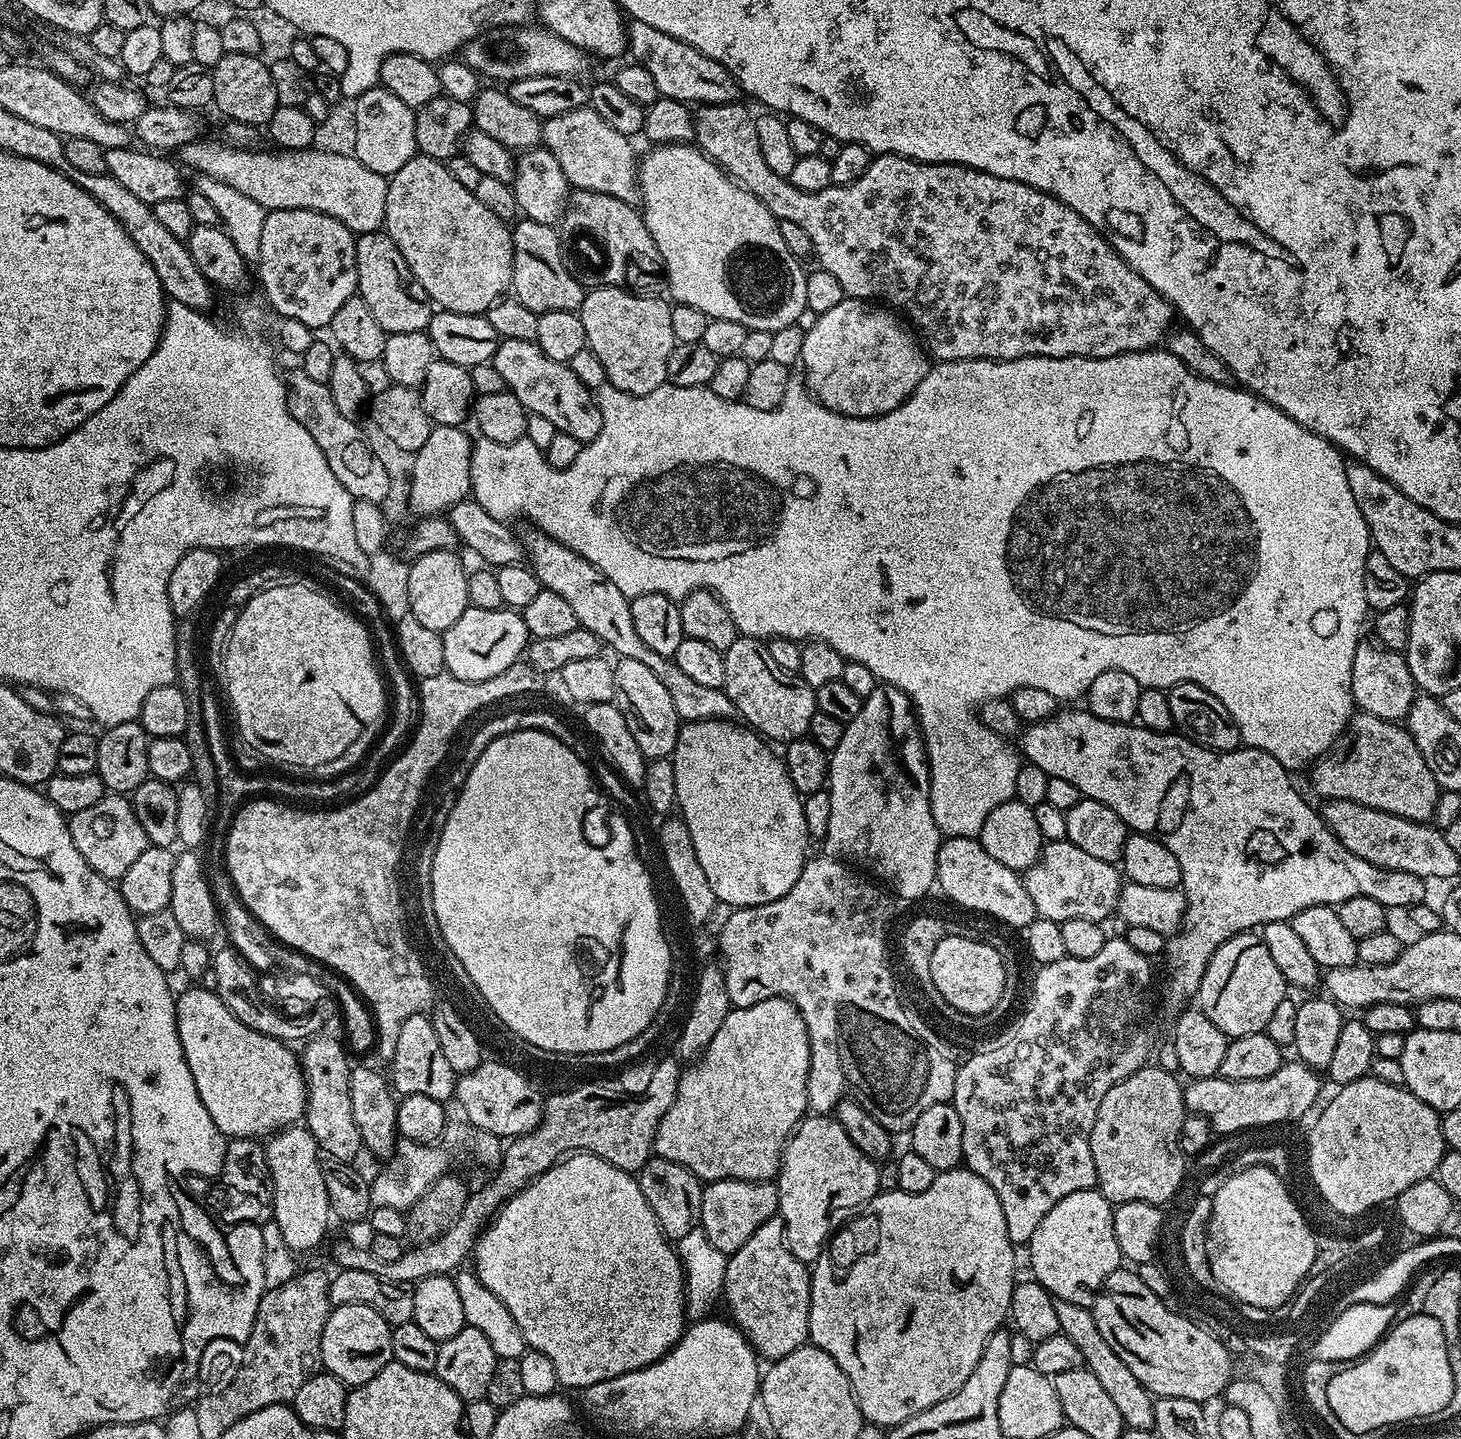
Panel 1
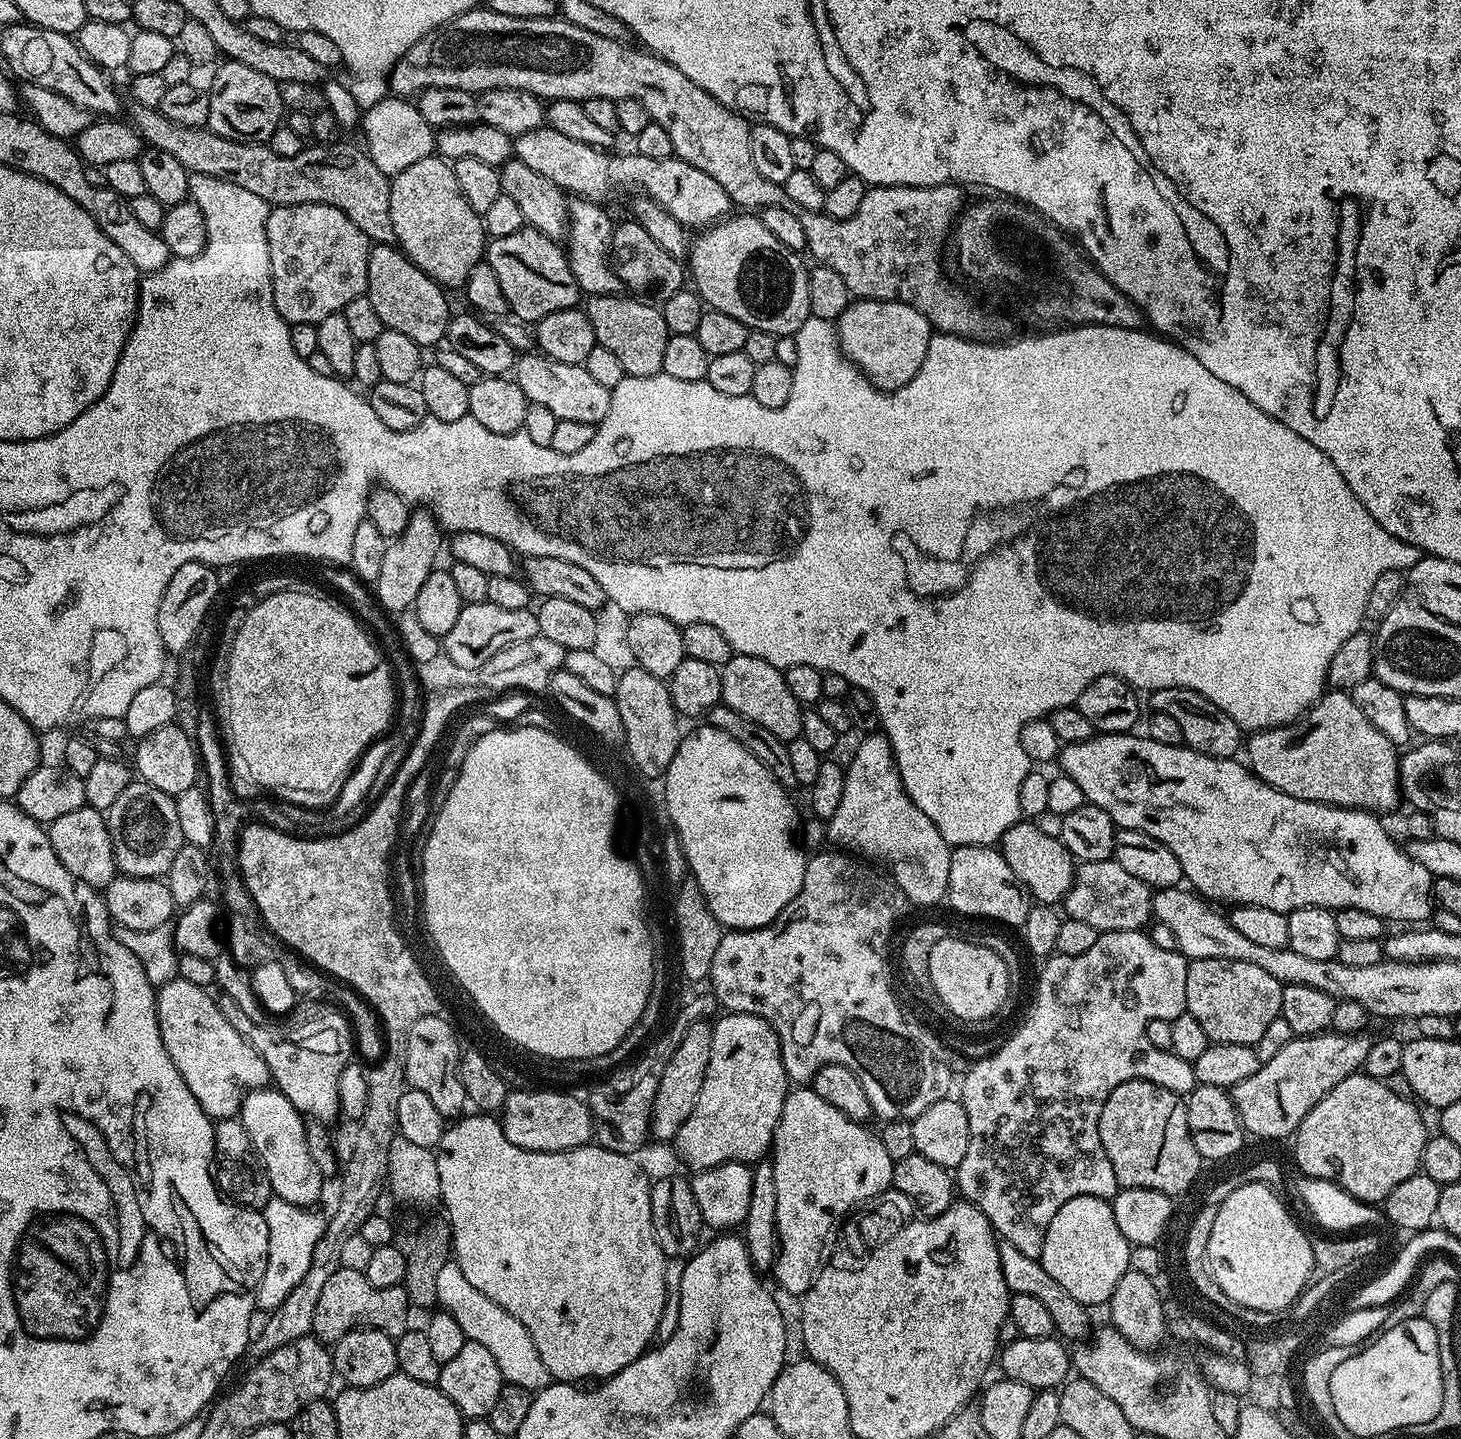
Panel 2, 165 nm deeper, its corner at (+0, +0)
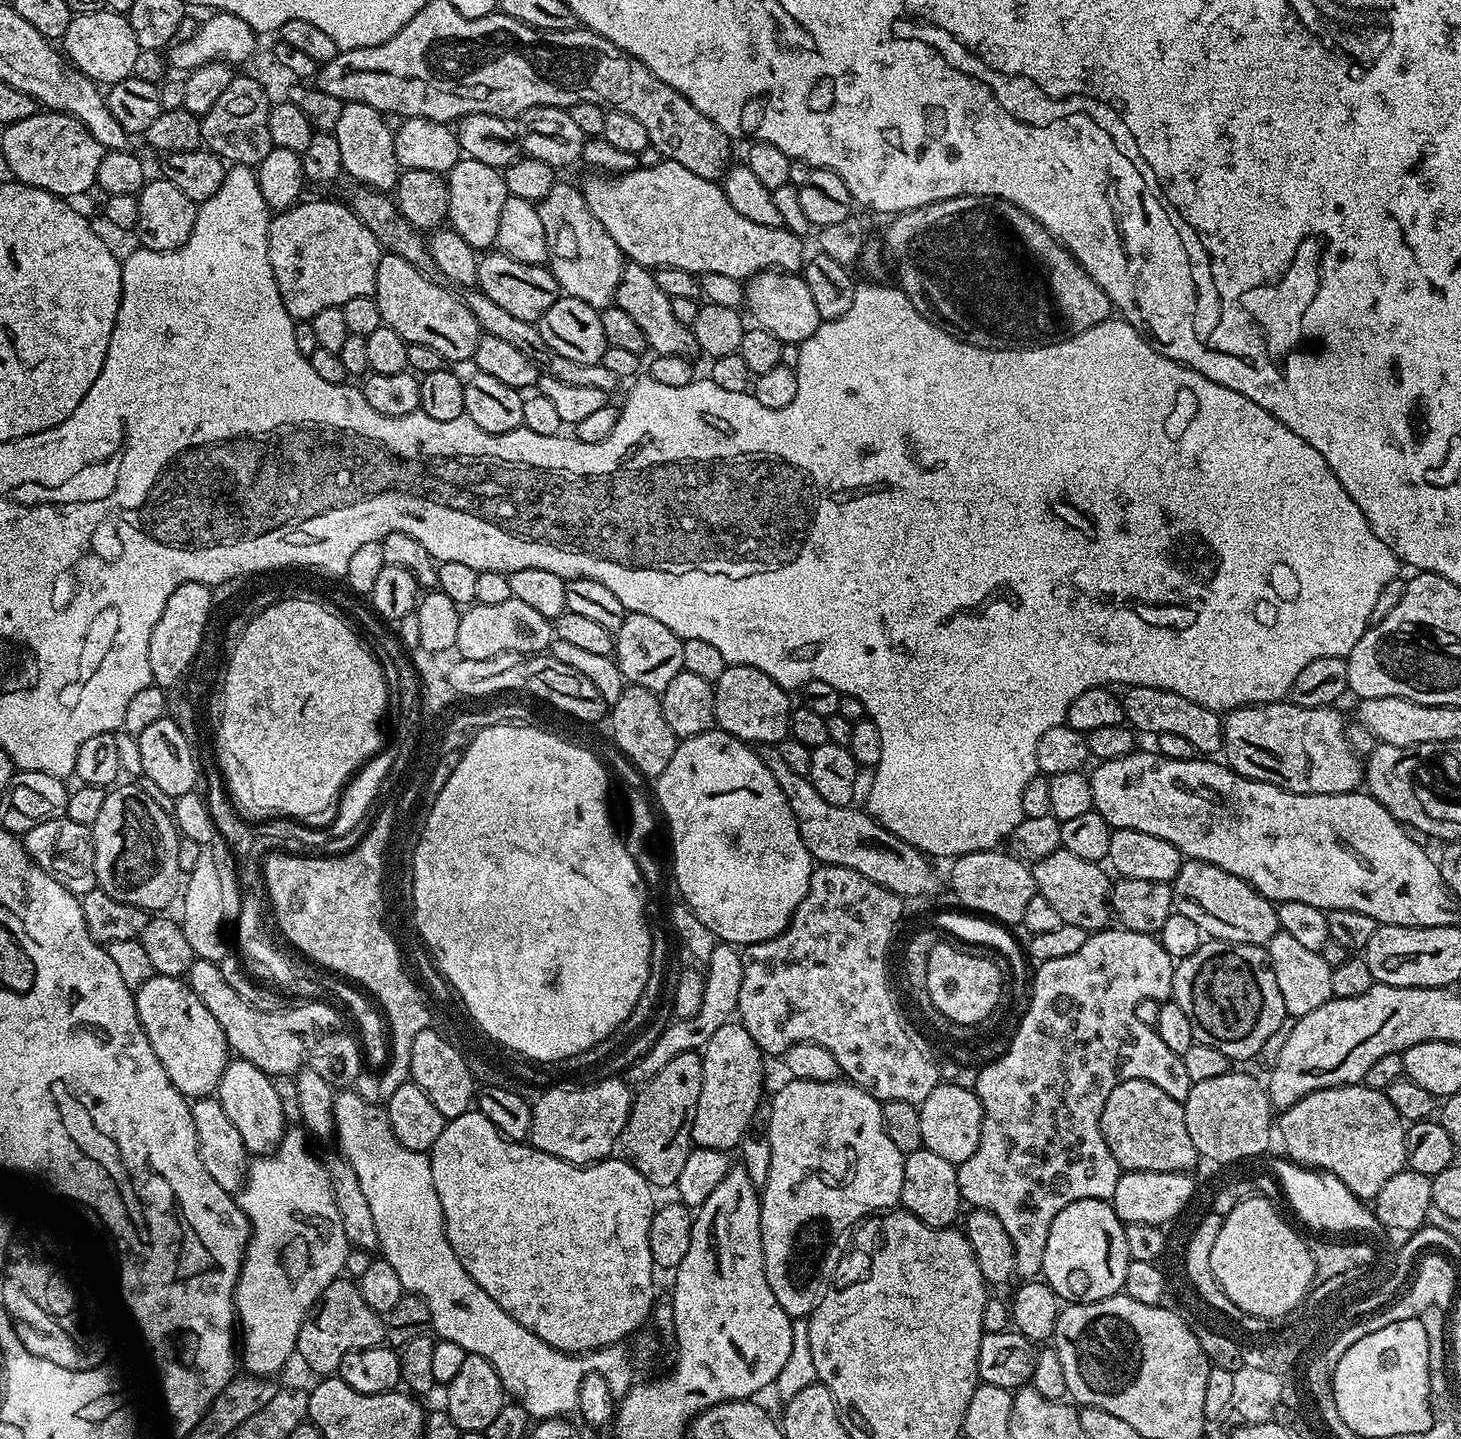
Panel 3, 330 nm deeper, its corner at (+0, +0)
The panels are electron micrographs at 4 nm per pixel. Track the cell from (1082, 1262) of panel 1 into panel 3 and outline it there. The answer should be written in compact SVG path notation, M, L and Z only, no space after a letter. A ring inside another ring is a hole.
M1075 1200L1054 1218L1046 1238L1042 1276L1061 1301L1089 1304L1117 1295L1123 1289L1130 1259L1124 1225L1107 1200Z

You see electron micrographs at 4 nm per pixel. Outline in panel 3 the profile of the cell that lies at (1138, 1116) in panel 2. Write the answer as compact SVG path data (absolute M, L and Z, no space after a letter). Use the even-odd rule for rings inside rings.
M1127 1080L1118 1086L1114 1086L1114 1090L1110 1090L1110 1098L1106 1098L1106 1106L1102 1106L1102 1118L1100 1119L1100 1129L1104 1135L1106 1146L1110 1146L1110 1154L1114 1154L1114 1158L1119 1162L1121 1169L1125 1172L1186 1172L1191 1173L1194 1166L1198 1164L1198 1153L1194 1142L1190 1142L1190 1130L1186 1130L1186 1114L1184 1113L1183 1103L1174 1098L1170 1098L1170 1094L1166 1094L1166 1090L1162 1090L1158 1086L1154 1086L1154 1082L1149 1080Z

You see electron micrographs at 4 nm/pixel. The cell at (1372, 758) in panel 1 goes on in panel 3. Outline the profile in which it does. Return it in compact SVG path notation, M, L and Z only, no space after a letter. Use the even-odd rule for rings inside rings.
M1291 702L1249 704L1233 708L1223 717L1223 759L1229 768L1251 780L1266 782L1294 794L1346 794L1357 791L1365 783L1364 764L1350 746L1346 720L1340 717L1339 707L1303 708Z

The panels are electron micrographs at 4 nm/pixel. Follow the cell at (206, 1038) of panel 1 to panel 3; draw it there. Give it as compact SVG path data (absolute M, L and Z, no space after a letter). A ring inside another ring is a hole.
M155 974L134 992L136 1009L144 1032L158 1054L170 1082L185 1098L211 1096L220 1087L220 1079L230 1059L230 1049L222 1026L206 1010L202 998L194 994L183 979Z

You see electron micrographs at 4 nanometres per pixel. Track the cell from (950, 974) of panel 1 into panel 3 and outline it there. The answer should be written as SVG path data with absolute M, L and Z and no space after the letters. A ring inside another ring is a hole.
M939 942L934 946L934 950L930 951L926 967L926 987L930 999L946 1018L956 1023L982 1023L993 1011L1001 1007L1000 991L1005 991L1006 988L1004 979L991 958L973 958L964 952L963 947L949 943Z

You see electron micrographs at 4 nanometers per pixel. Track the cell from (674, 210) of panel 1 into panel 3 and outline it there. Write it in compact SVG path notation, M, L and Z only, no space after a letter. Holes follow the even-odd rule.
M769 270L757 272L747 281L744 289L744 301L747 311L752 311L752 316L757 325L770 330L786 344L803 345L806 338L814 334L822 326L818 310L814 307L814 297L806 286L803 275L795 272L777 272Z

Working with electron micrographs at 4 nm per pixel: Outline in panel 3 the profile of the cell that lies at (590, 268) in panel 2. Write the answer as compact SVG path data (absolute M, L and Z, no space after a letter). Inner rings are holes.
M625 263L624 279L616 287L614 304L615 307L626 310L630 318L634 318L634 323L642 330L642 334L646 334L646 342L655 355L685 358L697 355L696 339L691 327L678 322L678 317L674 315L672 297L665 294L662 286L658 286L655 275L641 264Z

